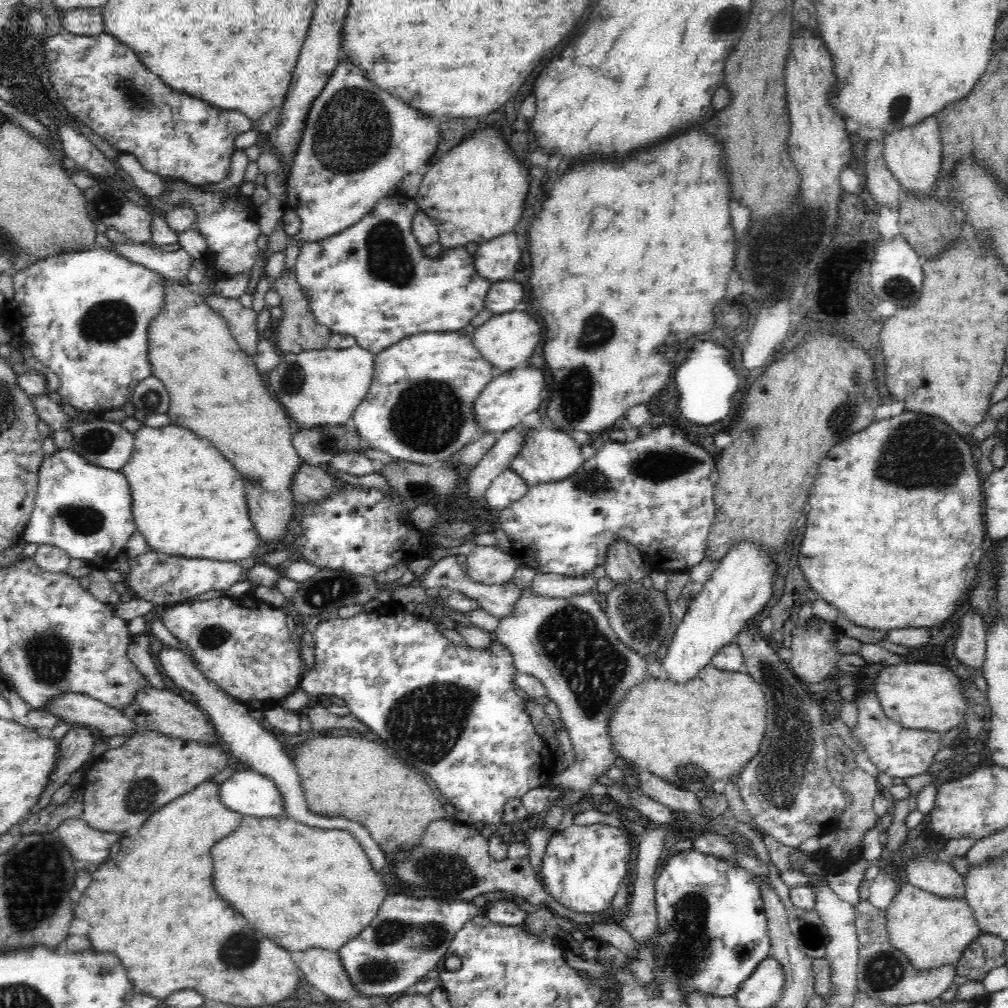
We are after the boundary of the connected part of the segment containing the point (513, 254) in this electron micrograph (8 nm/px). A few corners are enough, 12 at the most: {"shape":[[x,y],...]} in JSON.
{"shape":[[514,231],[481,242],[477,274],[511,279],[520,260]]}

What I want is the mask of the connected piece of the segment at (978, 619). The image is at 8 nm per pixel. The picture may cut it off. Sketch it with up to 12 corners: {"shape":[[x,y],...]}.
{"shape":[[976,612],[958,616],[956,658],[981,668],[986,628]]}

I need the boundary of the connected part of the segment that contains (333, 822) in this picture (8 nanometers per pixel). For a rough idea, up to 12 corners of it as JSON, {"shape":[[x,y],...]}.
{"shape":[[164,644],[165,674],[210,715],[232,757],[277,785],[286,817],[352,832],[378,872],[368,830],[310,812],[295,765],[249,707]]}

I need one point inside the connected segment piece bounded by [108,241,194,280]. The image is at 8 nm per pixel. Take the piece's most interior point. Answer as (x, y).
(169, 264)

